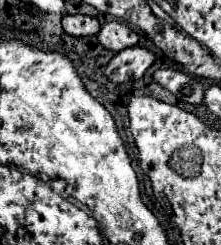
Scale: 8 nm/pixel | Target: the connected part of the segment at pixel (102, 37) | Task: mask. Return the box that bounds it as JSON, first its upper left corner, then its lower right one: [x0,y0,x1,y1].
[98,22,140,52]

